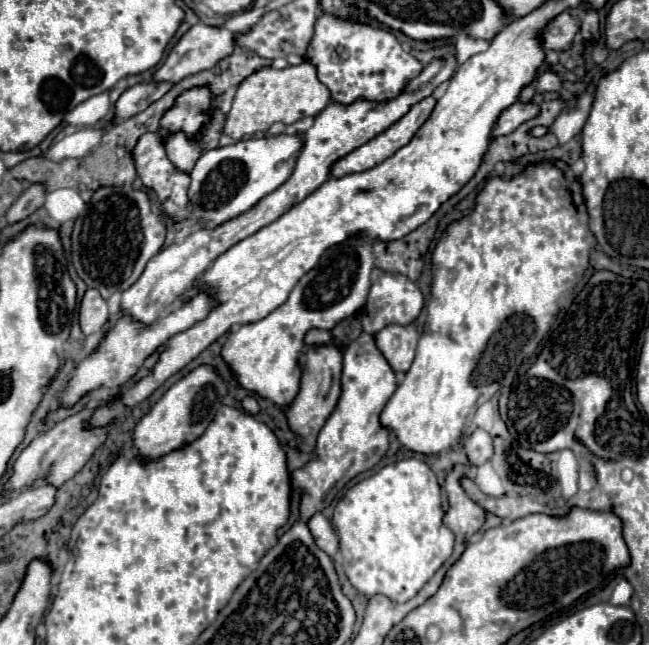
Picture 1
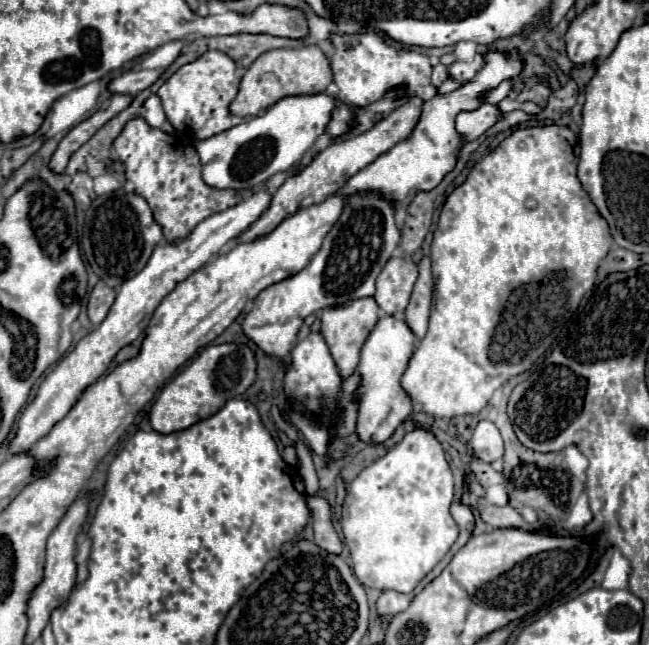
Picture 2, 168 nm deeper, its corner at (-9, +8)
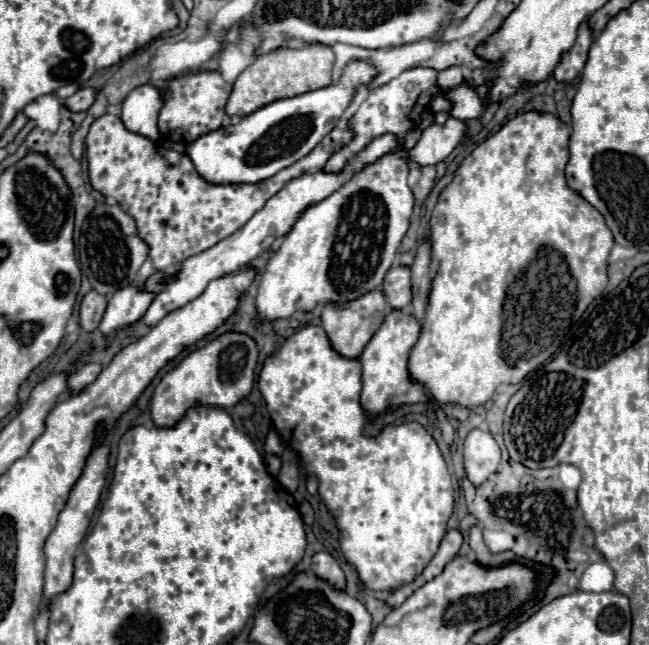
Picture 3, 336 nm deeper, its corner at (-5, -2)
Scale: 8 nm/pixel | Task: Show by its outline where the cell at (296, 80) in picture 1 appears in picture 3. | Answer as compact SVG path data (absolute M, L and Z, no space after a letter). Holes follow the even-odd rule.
M307 46L301 50L289 50L289 48L279 48L269 54L257 56L257 60L241 72L237 82L233 84L233 92L229 96L225 112L229 116L249 116L251 112L281 100L281 98L291 98L299 96L305 92L313 92L319 88L325 88L331 84L331 68L335 62L335 54L329 46Z

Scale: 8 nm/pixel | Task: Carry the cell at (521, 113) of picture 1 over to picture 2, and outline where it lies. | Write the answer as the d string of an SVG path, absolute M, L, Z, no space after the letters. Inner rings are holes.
M481 104L475 110L465 110L457 114L455 128L461 134L463 142L477 140L487 128L491 128L501 118L501 112L493 104Z

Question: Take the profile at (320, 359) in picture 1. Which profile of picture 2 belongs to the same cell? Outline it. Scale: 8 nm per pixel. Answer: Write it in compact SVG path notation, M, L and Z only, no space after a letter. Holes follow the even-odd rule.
M359 298L343 306L331 306L331 308L321 310L321 334L343 376L349 376L351 372L355 372L359 364L361 346L367 340L373 326L377 324L377 320L379 320L379 306L373 298Z

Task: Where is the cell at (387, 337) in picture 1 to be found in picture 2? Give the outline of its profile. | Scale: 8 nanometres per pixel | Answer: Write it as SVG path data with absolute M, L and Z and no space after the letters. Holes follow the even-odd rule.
M423 256L419 260L419 278L415 282L409 306L405 310L405 320L409 322L411 330L417 338L425 336L429 310L431 310L431 298L433 298L433 278L431 278L431 258Z

